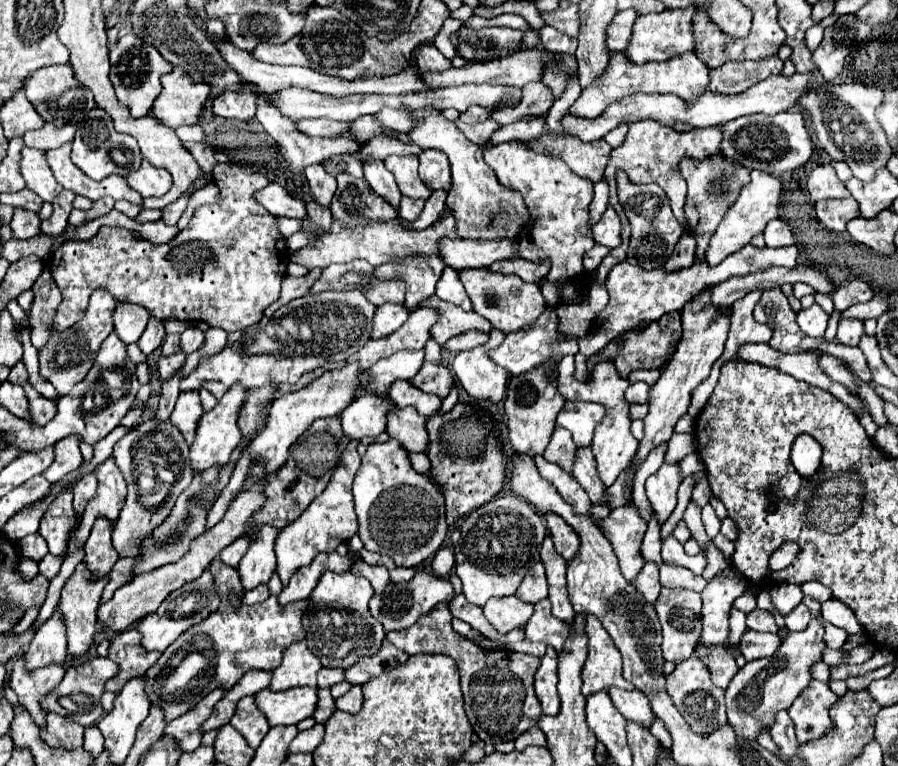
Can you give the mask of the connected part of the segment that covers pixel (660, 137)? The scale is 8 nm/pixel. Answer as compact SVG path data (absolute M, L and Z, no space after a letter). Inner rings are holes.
M646 119L640 123L632 123L630 131L626 135L626 141L612 149L610 161L606 165L606 181L610 185L610 205L616 209L620 221L622 221L622 213L620 213L620 203L618 203L618 195L616 195L616 169L624 169L630 177L632 183L658 183L672 205L674 217L678 219L678 223L682 227L686 227L684 223L684 199L686 199L686 183L678 173L678 163L682 159L706 159L714 153L720 151L720 141L722 141L722 131L720 127L704 127L704 129L692 129L688 133L678 133L670 127L662 127L660 123Z

